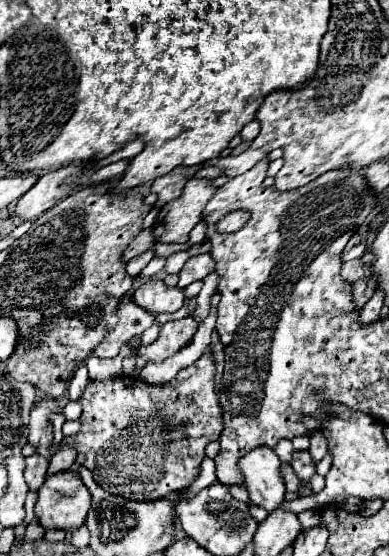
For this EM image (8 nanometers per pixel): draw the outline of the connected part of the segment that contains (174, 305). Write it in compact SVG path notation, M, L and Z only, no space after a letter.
M149 280L141 288L137 288L137 292L133 294L133 300L141 308L145 308L153 314L175 312L183 306L183 290L169 288L161 280Z

